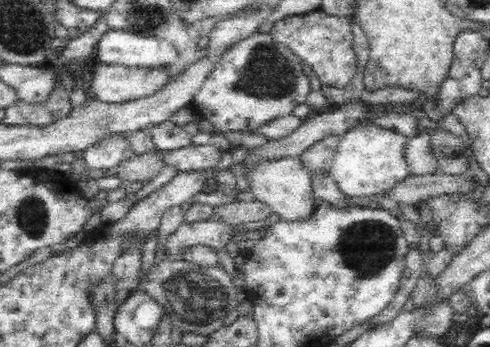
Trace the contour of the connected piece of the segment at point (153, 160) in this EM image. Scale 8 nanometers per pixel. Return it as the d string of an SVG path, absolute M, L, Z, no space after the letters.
M155 148L146 154L133 155L130 159L120 161L117 165L118 176L130 182L146 182L157 176L166 163L166 153Z

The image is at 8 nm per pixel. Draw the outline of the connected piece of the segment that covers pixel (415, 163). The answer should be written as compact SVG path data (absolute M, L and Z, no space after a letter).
M427 133L409 138L406 160L408 160L409 171L416 176L438 174L442 170L434 150L430 147Z

